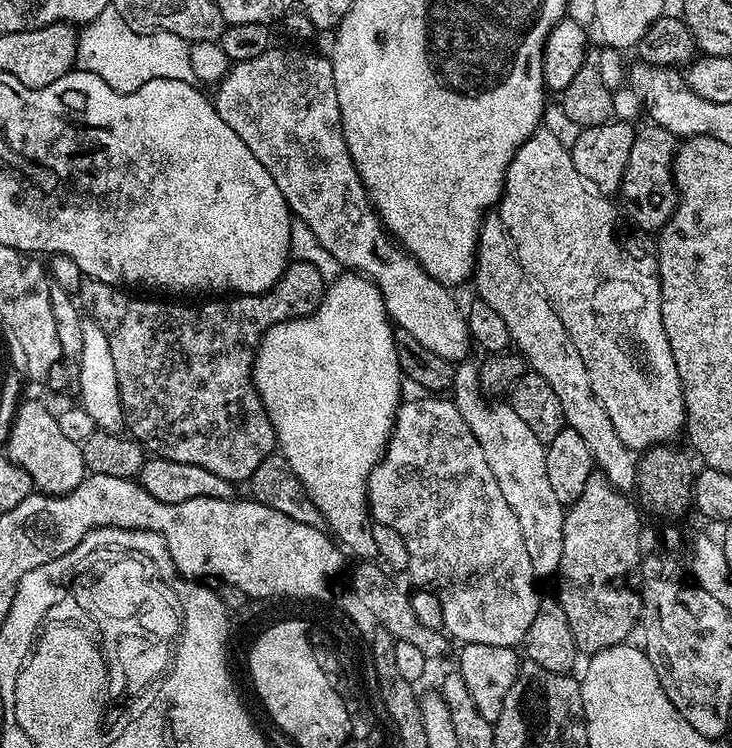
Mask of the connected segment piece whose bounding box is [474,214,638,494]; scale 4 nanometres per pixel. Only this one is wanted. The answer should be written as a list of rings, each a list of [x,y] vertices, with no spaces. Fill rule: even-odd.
[[[485,215],[480,223],[475,280],[475,295],[484,300],[486,306],[493,308],[502,322],[506,322],[509,341],[515,351],[524,357],[525,365],[546,378],[546,382],[550,382],[550,390],[558,394],[558,402],[562,402],[564,423],[578,430],[579,436],[586,441],[593,465],[604,473],[604,477],[619,492],[631,493],[636,486],[637,453],[628,448],[622,438],[618,438],[618,430],[614,430],[610,414],[606,414],[602,402],[598,402],[594,394],[594,386],[590,386],[590,374],[586,370],[586,362],[582,362],[582,354],[578,354],[574,342],[568,340],[568,331],[566,326],[562,326],[562,318],[554,314],[544,293],[537,290],[525,274],[524,267],[516,258],[508,228],[500,221],[499,215]]]

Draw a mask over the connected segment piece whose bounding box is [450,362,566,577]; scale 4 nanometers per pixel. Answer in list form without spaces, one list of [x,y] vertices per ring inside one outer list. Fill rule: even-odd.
[[[468,363],[455,365],[450,399],[458,414],[462,414],[466,426],[470,426],[470,434],[478,438],[478,446],[482,446],[482,454],[486,454],[486,463],[502,490],[502,498],[506,498],[510,510],[514,510],[514,518],[518,518],[533,573],[537,577],[555,577],[562,562],[562,526],[566,508],[558,502],[546,475],[546,446],[534,438],[530,426],[514,414],[511,403],[493,402],[481,392],[479,367]]]

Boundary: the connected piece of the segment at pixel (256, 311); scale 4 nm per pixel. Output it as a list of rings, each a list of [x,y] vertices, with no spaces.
[[[296,260],[289,263],[284,269],[282,278],[268,292],[260,296],[238,296],[231,298],[212,298],[209,304],[200,304],[195,308],[192,304],[159,304],[159,299],[139,300],[139,295],[129,294],[123,287],[85,279],[78,293],[79,303],[83,311],[91,320],[102,326],[106,333],[106,342],[110,342],[110,355],[114,357],[114,374],[118,374],[118,390],[120,391],[120,406],[124,409],[124,423],[127,431],[149,453],[155,454],[162,460],[174,462],[186,462],[190,466],[202,466],[202,470],[210,470],[210,474],[218,474],[218,478],[226,478],[233,482],[247,481],[262,466],[264,460],[258,462],[226,462],[228,458],[222,456],[234,456],[234,448],[230,450],[218,450],[214,444],[198,444],[198,440],[192,440],[190,436],[196,432],[190,428],[190,394],[182,394],[182,368],[190,368],[190,358],[194,358],[194,336],[220,336],[222,332],[230,330],[230,326],[244,326],[244,322],[256,322],[256,326],[274,327],[287,320],[297,320],[315,312],[316,307],[322,302],[326,281],[310,262]]]

